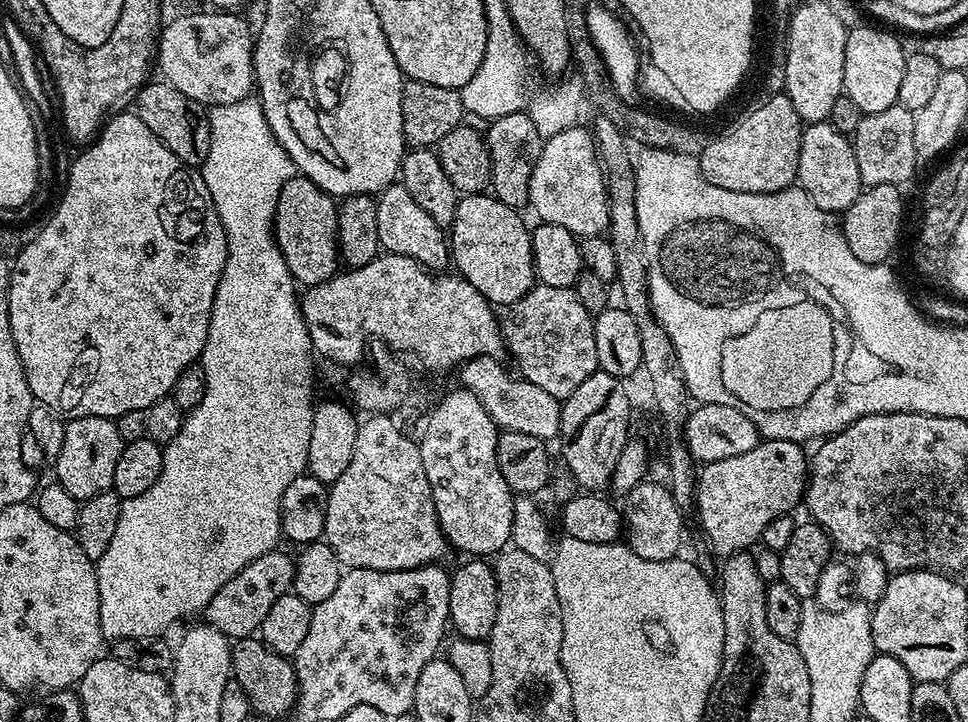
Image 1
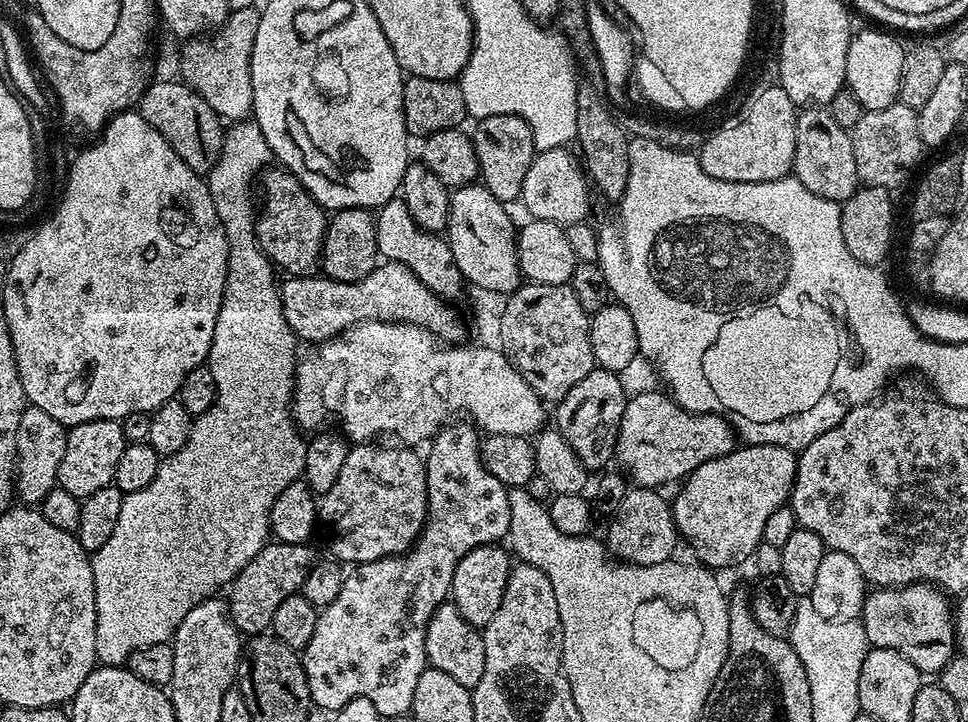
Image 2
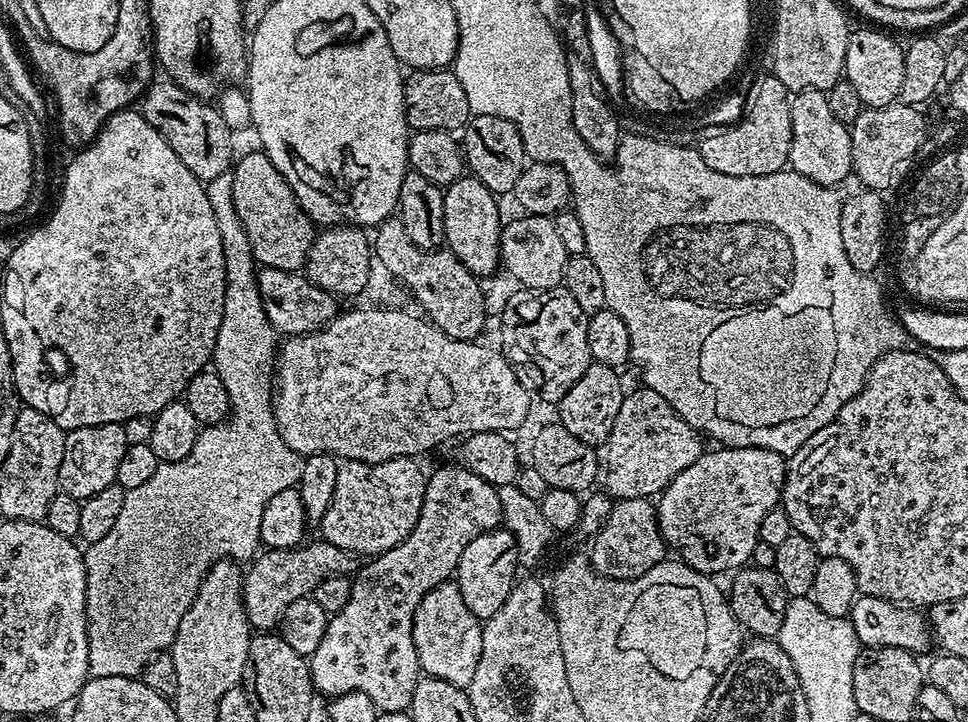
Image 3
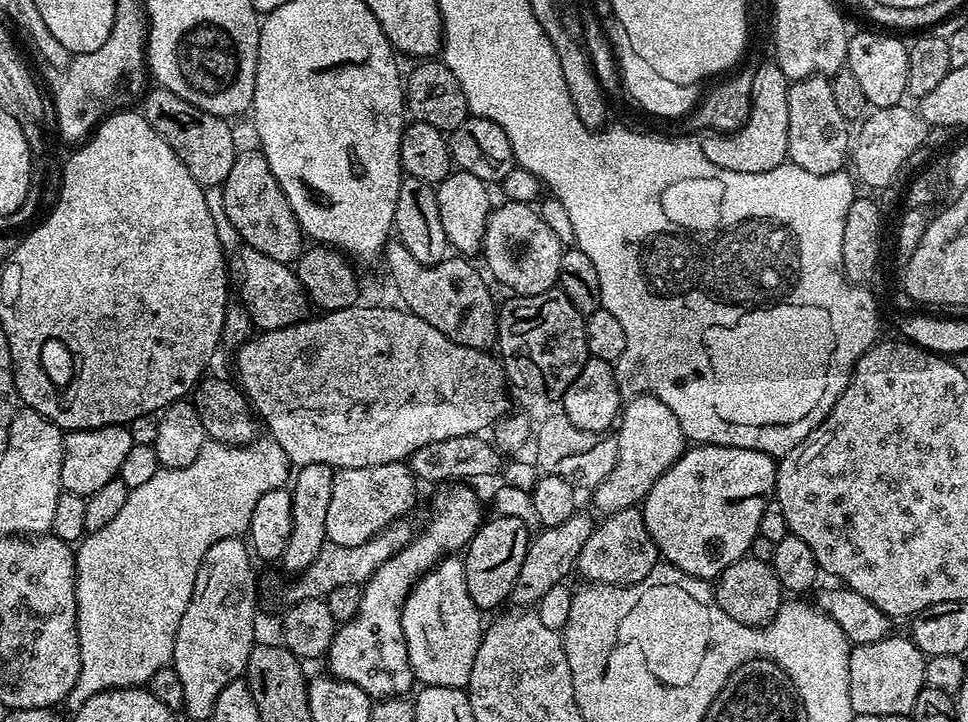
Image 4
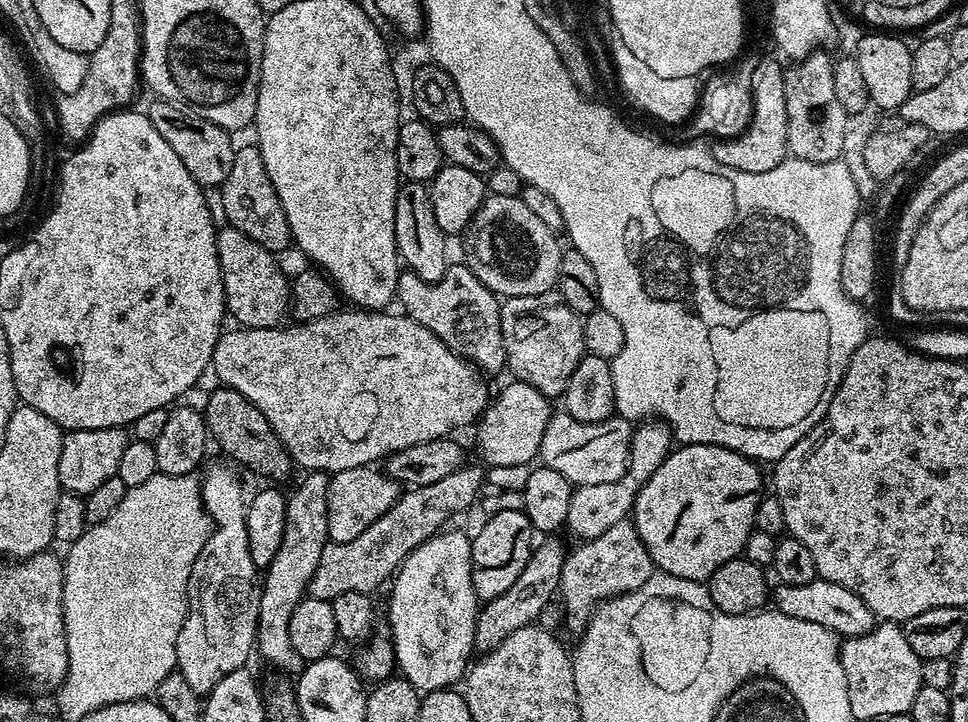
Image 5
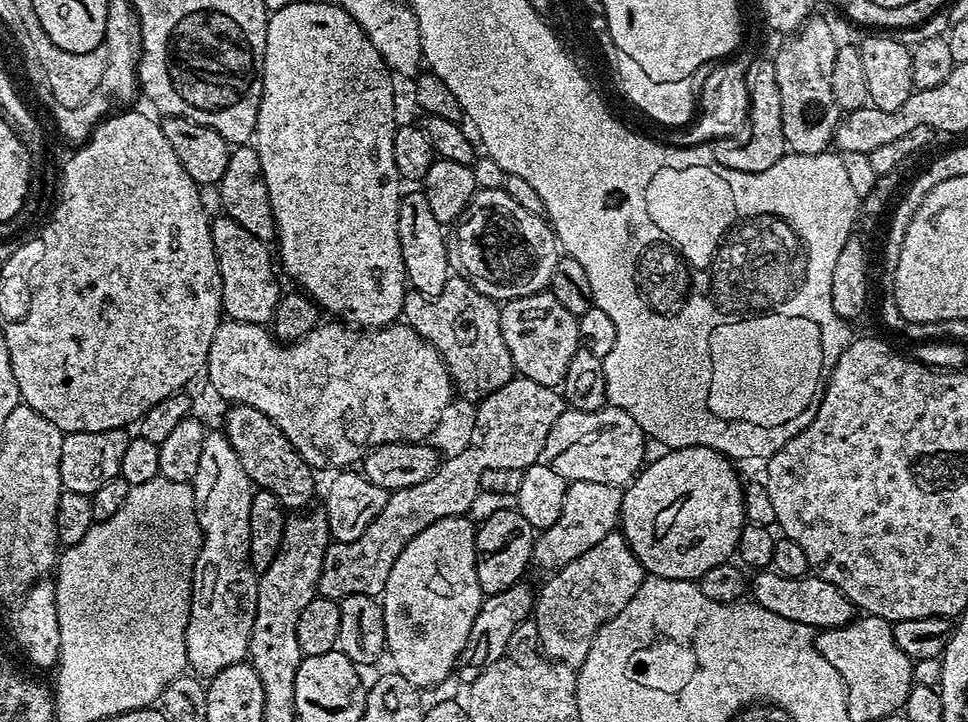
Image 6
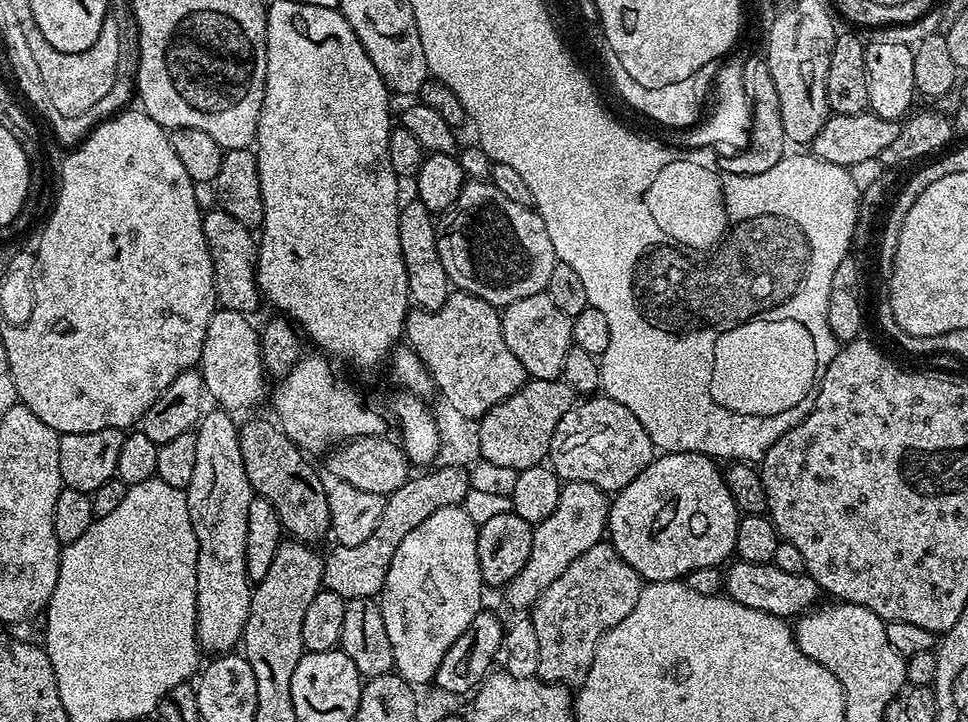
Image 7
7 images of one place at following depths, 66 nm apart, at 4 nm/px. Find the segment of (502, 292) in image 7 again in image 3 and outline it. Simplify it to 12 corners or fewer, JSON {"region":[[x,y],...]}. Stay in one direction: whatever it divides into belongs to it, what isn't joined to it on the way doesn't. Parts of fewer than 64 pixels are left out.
{"region":[[550,216],[500,230],[503,271],[520,288],[561,287],[569,254]]}

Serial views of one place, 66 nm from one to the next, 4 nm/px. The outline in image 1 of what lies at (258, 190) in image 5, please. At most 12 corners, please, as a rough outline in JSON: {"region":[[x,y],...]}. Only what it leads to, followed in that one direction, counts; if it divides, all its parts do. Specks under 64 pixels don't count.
{"region":[[299,174],[278,194],[276,245],[297,285],[338,271],[333,196]]}

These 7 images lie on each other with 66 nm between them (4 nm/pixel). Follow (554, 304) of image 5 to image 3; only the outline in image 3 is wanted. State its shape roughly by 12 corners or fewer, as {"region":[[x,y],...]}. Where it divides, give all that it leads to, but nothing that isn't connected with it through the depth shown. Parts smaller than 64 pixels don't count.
{"region":[[563,286],[520,288],[498,347],[556,406],[594,363]]}

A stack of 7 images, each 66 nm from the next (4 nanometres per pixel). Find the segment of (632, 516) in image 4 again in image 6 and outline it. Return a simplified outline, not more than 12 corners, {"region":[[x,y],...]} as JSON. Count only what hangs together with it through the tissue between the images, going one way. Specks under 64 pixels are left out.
{"region":[[620,530],[547,577],[534,600],[549,661],[579,669],[638,594]]}

